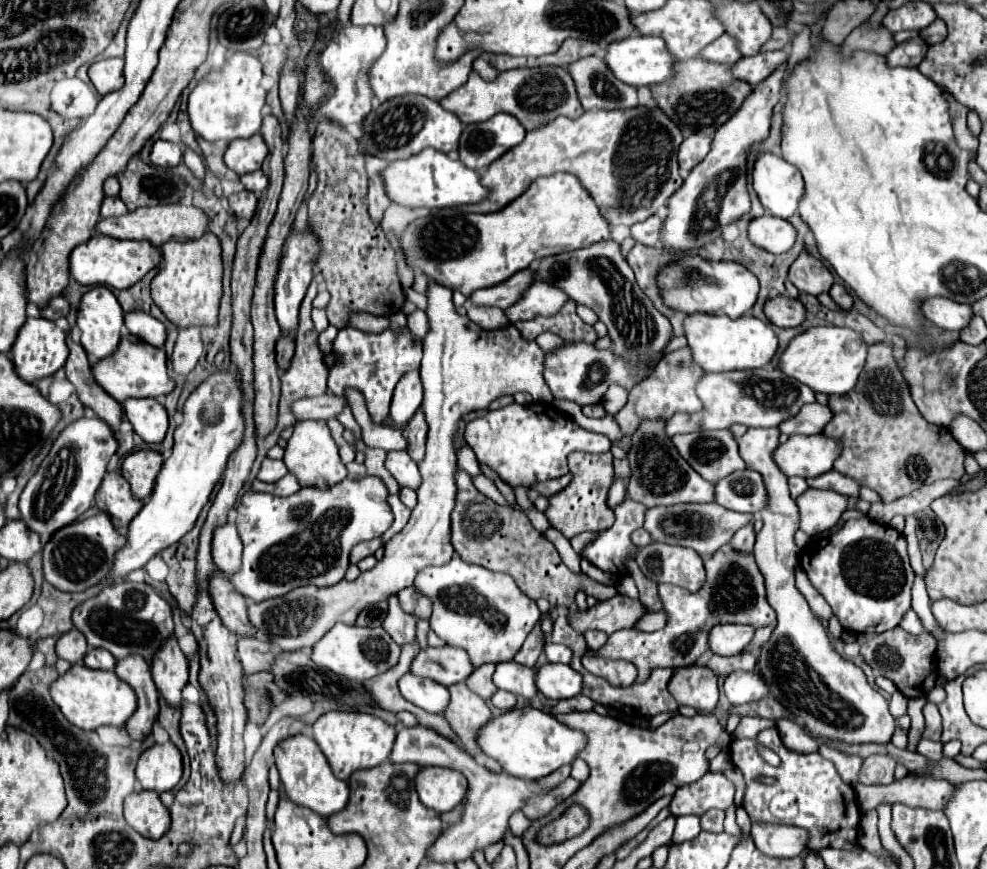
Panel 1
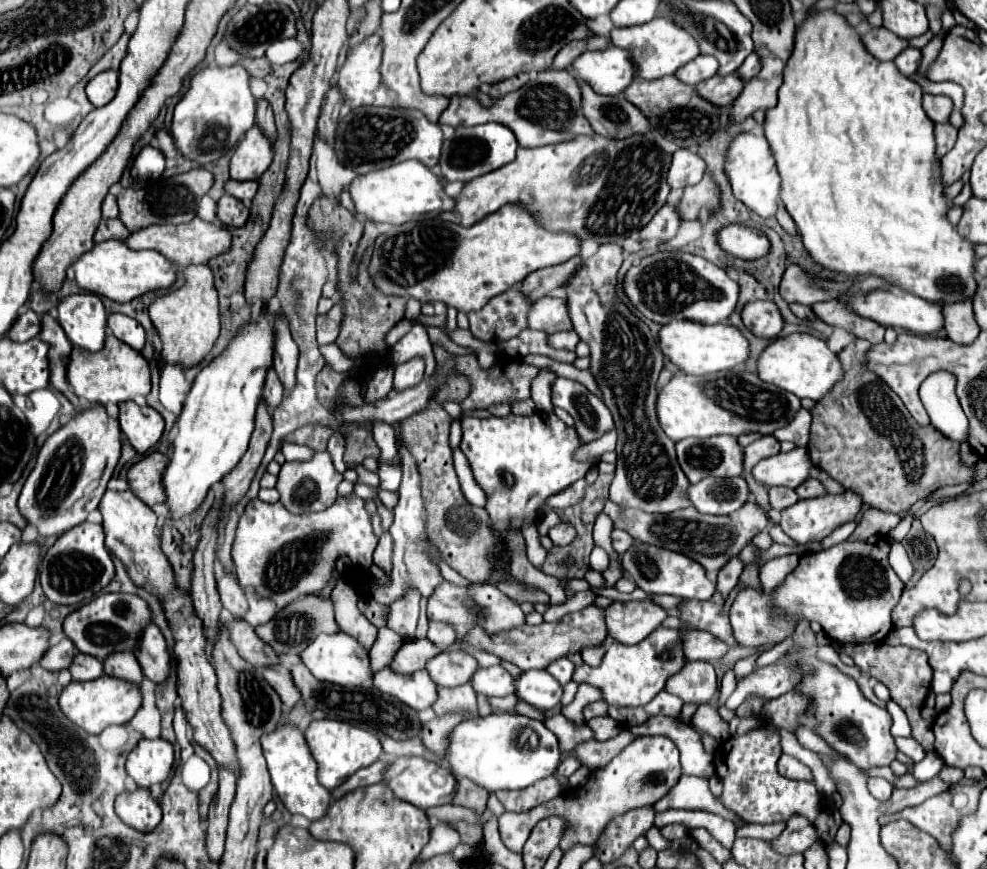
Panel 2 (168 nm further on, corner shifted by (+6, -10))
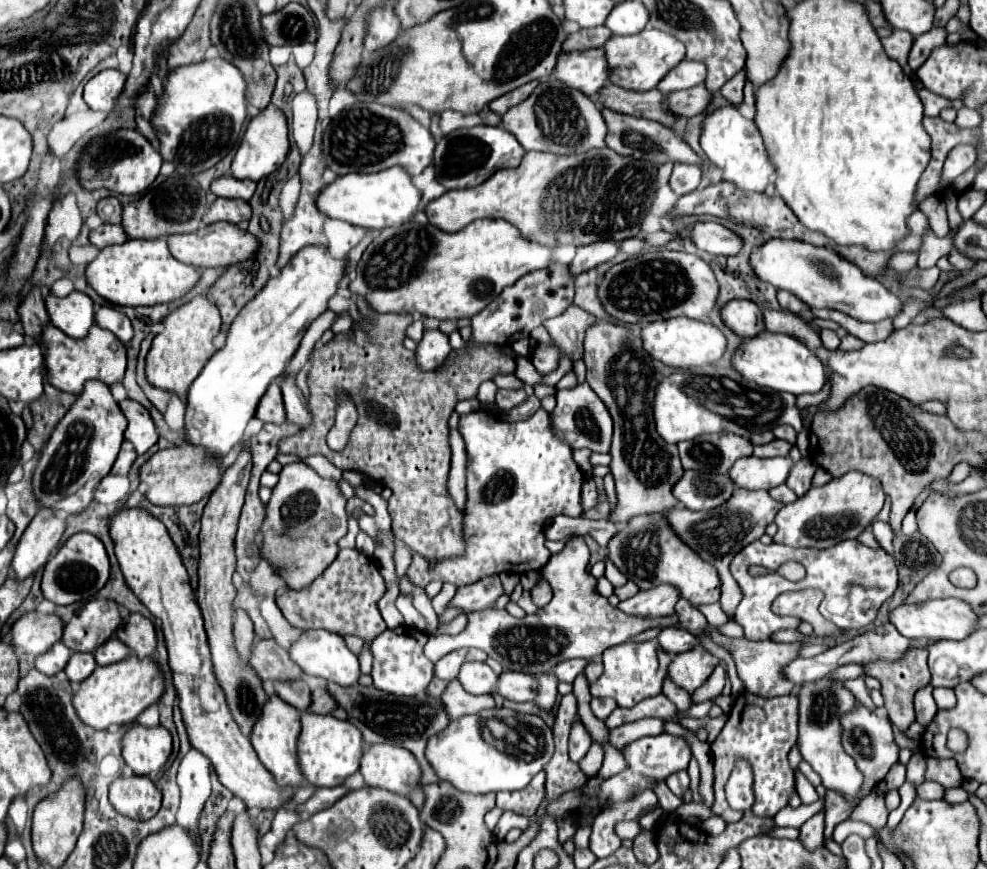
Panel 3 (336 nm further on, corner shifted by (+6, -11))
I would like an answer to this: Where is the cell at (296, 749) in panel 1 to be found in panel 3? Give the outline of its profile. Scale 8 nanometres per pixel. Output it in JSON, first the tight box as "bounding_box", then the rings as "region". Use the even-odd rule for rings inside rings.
{"bounding_box":[251,694,303,788],"region":[[[277,694],[269,696],[269,702],[265,702],[265,710],[261,712],[261,718],[257,718],[257,726],[253,726],[251,734],[251,744],[259,756],[259,760],[267,766],[267,770],[275,776],[275,780],[283,786],[293,786],[297,788],[303,780],[303,774],[297,766],[297,738],[301,730],[299,722],[301,712],[287,702],[281,702]]]}

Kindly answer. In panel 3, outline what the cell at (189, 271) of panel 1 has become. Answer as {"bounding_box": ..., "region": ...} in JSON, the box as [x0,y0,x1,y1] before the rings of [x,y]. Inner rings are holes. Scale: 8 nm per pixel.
{"bounding_box":[145,296,221,398],"region":[[[197,296],[189,304],[183,304],[181,308],[171,312],[163,320],[163,332],[155,336],[153,346],[145,360],[147,362],[145,374],[149,384],[171,394],[177,394],[179,398],[187,398],[189,386],[201,374],[207,360],[217,352],[217,348],[213,346],[213,338],[219,334],[219,328],[221,328],[219,310],[207,296]]]}

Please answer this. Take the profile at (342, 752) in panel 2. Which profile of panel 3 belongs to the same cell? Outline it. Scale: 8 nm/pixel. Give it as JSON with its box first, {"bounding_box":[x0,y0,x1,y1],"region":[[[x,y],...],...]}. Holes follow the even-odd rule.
{"bounding_box":[297,714,363,788],"region":[[[301,714],[301,734],[297,742],[299,768],[307,782],[323,788],[341,786],[347,776],[359,770],[359,760],[363,756],[363,738],[361,732],[347,720],[337,720],[331,714]]]}

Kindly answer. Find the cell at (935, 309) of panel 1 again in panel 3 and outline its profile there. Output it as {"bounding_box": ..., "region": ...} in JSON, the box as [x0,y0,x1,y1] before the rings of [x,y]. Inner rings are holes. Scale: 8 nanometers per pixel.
{"bounding_box":[749,238,901,322],"region":[[[771,238],[753,248],[749,264],[759,280],[775,286],[777,290],[789,290],[809,308],[833,308],[861,322],[895,318],[901,310],[901,300],[895,294],[885,290],[879,280],[865,276],[855,264],[847,262],[831,248],[821,248],[803,240]]]}

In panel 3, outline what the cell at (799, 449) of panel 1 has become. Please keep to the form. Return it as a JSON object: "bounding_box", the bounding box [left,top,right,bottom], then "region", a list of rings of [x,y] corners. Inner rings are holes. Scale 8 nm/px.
{"bounding_box":[729,458,793,490],"region":[[[739,458],[729,470],[733,484],[747,490],[771,490],[783,484],[793,466],[791,458]]]}

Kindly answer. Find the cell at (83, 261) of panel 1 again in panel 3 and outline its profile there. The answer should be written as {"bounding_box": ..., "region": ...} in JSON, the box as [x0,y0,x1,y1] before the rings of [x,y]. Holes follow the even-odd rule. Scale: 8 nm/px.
{"bounding_box":[87,238,199,308],"region":[[[165,238],[127,240],[121,246],[107,246],[87,266],[87,280],[99,296],[103,296],[107,302],[133,308],[179,300],[199,282],[199,278],[199,268],[183,264],[171,256]]]}

